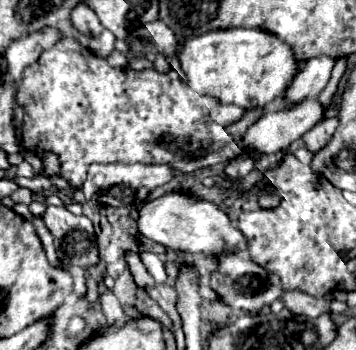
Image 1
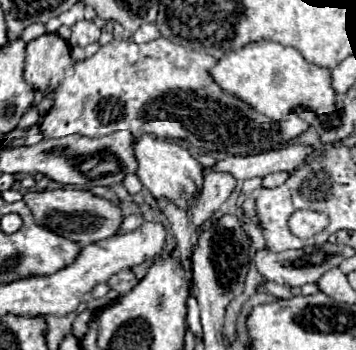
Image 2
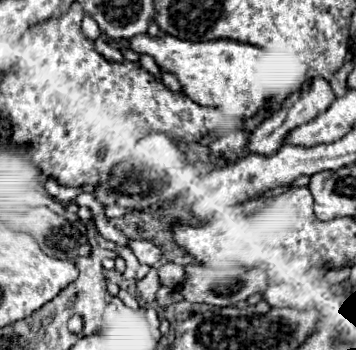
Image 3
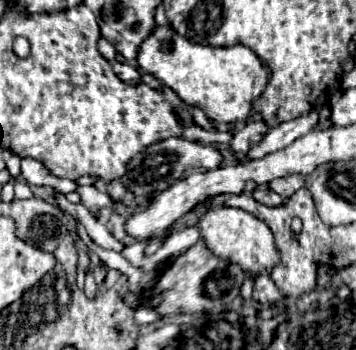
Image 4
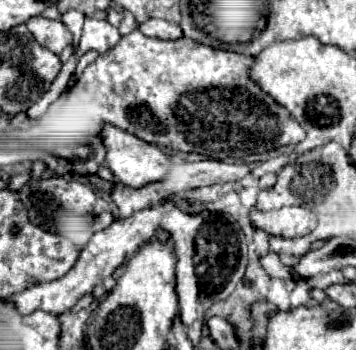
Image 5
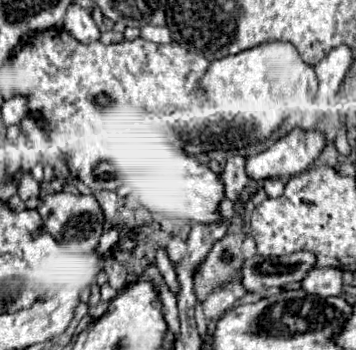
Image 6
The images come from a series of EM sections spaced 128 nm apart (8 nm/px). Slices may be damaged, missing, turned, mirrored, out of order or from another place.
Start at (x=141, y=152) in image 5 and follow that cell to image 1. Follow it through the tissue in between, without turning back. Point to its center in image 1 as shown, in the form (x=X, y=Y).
(x=176, y=220)

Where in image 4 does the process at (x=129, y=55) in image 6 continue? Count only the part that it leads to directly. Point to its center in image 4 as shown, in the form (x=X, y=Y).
(x=71, y=109)

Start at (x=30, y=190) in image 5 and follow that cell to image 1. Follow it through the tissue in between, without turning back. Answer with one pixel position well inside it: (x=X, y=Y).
(x=74, y=239)

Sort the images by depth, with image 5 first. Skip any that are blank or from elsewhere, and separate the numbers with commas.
5, 2, 6, 1, 3, 4

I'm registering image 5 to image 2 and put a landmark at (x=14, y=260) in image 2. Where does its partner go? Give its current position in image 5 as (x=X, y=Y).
(x=17, y=268)

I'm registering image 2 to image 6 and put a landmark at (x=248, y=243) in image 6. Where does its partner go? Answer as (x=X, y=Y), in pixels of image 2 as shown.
(x=237, y=239)

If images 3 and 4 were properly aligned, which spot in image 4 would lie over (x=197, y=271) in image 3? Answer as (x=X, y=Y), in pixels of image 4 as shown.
(x=201, y=256)

